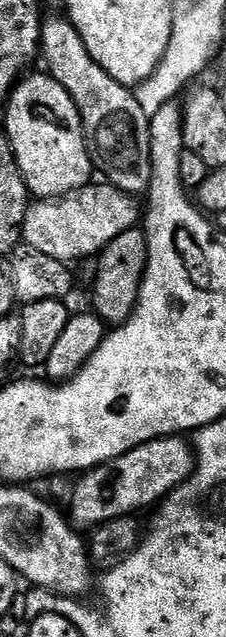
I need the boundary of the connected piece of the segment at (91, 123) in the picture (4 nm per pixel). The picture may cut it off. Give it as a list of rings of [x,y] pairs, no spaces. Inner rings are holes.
[[[46,16],[41,23],[41,43],[39,46],[40,56],[45,57],[44,68],[50,77],[55,78],[62,87],[69,92],[71,99],[75,99],[75,107],[79,107],[81,122],[85,128],[85,141],[89,144],[89,156],[93,164],[99,170],[106,182],[114,185],[116,189],[122,189],[125,193],[134,195],[145,195],[149,192],[151,183],[151,131],[149,130],[150,118],[139,107],[139,99],[136,92],[128,85],[121,85],[111,75],[95,63],[91,57],[91,51],[83,43],[79,31],[73,26],[68,16],[61,17]]]

